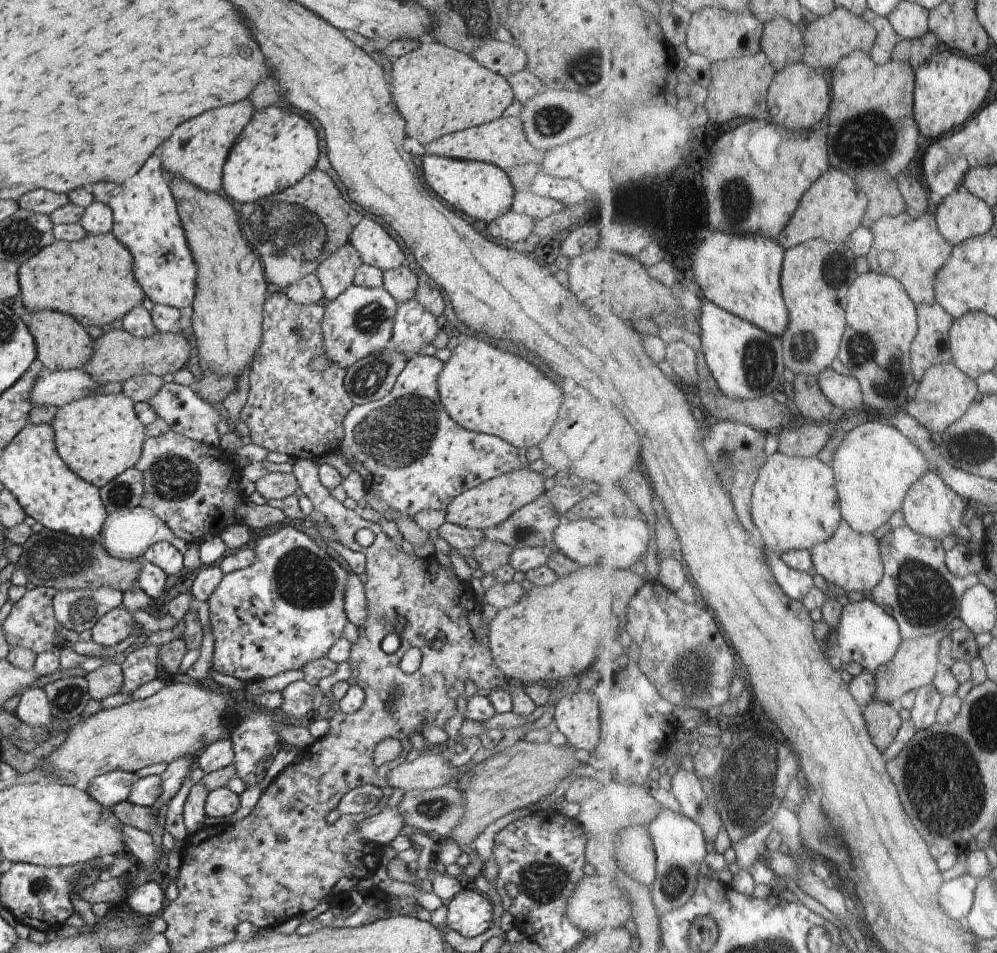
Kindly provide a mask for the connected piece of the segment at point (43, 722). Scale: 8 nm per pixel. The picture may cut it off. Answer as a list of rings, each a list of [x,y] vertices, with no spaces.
[[[32,688],[22,694],[15,715],[26,726],[47,731],[48,726],[55,719],[52,716],[52,704],[50,704],[46,692],[41,688]]]

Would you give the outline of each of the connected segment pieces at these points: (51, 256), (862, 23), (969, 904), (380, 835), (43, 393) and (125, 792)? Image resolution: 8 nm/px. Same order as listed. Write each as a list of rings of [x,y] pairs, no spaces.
[[[113,233],[86,236],[78,242],[56,240],[19,265],[18,280],[24,306],[30,311],[50,308],[66,312],[85,329],[122,320],[132,308],[142,305],[145,297],[134,276],[132,254]]]
[[[840,6],[832,14],[820,17],[808,25],[805,34],[807,44],[805,62],[814,68],[830,67],[833,69],[856,50],[866,50],[872,54],[880,36],[879,28],[868,22],[865,16],[860,16],[849,8]]]
[[[971,873],[963,874],[957,879],[946,882],[940,892],[944,910],[952,918],[968,917],[975,908],[979,884],[980,880]]]
[[[399,806],[386,807],[379,815],[363,822],[360,834],[364,840],[372,840],[383,846],[394,840],[404,826],[406,824],[404,824],[404,816],[400,814]]]
[[[42,367],[32,386],[30,402],[33,406],[56,406],[59,409],[75,400],[92,396],[95,391],[100,391],[101,386],[83,369],[53,371]]]
[[[116,770],[94,778],[85,791],[110,810],[111,807],[129,800],[132,786],[138,780],[140,777],[136,772]]]

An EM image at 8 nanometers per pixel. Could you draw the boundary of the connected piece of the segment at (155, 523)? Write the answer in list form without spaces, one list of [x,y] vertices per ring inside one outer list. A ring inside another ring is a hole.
[[[141,504],[136,508],[120,510],[108,515],[99,540],[112,556],[118,559],[132,560],[143,557],[143,554],[156,542],[172,542],[175,534],[172,529],[152,510]]]

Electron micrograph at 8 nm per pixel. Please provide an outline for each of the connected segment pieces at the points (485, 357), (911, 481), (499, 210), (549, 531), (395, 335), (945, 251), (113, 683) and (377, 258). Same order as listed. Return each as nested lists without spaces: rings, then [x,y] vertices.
[[[474,335],[461,338],[451,353],[440,372],[437,387],[442,404],[456,424],[469,431],[499,436],[512,446],[526,450],[547,438],[548,432],[555,426],[562,404],[562,390],[552,380],[548,380],[522,356],[516,356],[508,350],[503,351],[502,347],[478,340]]]
[[[868,421],[863,425],[860,425],[849,432],[849,434],[845,437],[842,445],[837,450],[837,453],[833,462],[834,466],[836,466],[837,476],[839,477],[839,493],[840,498],[842,498],[843,504],[843,514],[845,519],[858,531],[864,534],[870,534],[872,532],[876,532],[876,530],[880,530],[886,522],[890,523],[892,520],[892,516],[898,512],[898,510],[903,511],[903,506],[905,505],[908,493],[915,487],[915,484],[918,484],[919,480],[922,480],[928,472],[934,469],[932,462],[928,460],[927,453],[924,452],[920,445],[916,444],[912,438],[906,436],[902,430],[900,430],[897,426],[892,425],[890,422],[877,422],[877,421]]]
[[[426,154],[422,158],[422,168],[428,186],[442,200],[446,200],[456,210],[462,210],[470,218],[489,223],[512,208],[515,190],[507,172],[495,164],[454,160],[445,156]]]
[[[542,493],[536,500],[517,510],[508,520],[482,532],[483,538],[510,547],[522,548],[551,546],[554,531],[563,518]]]
[[[415,298],[399,304],[392,328],[391,341],[394,348],[407,359],[420,355],[421,348],[433,344],[441,330],[441,323],[442,320],[436,318]]]
[[[906,211],[903,215],[886,215],[873,228],[876,244],[869,254],[872,271],[899,278],[919,304],[935,305],[938,300],[936,280],[940,270],[955,255],[956,245],[944,236],[936,214],[917,216]]]
[[[106,663],[102,667],[94,668],[85,677],[88,692],[94,700],[102,700],[119,693],[124,684],[123,670],[118,663]]]
[[[368,216],[350,231],[349,241],[359,252],[363,263],[382,272],[394,270],[406,264],[406,256],[396,240],[386,232],[382,224]]]

